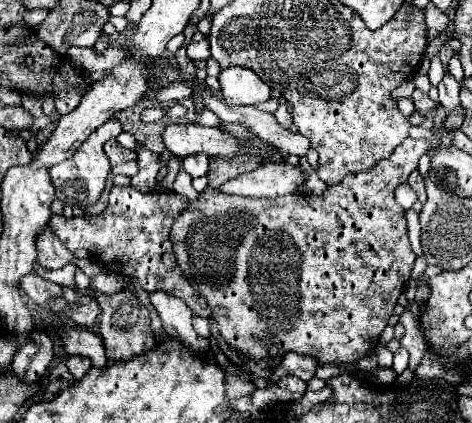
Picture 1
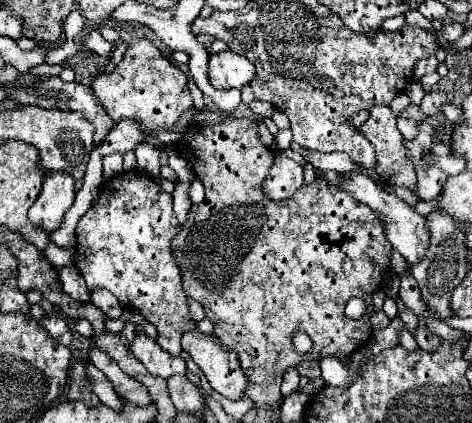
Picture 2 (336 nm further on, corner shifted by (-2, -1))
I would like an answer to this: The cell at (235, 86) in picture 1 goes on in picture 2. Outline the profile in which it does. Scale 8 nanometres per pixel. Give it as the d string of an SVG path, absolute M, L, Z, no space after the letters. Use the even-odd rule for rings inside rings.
M221 51L209 57L207 75L213 87L221 87L221 89L237 87L239 89L255 77L255 67L243 55L237 55L233 51Z

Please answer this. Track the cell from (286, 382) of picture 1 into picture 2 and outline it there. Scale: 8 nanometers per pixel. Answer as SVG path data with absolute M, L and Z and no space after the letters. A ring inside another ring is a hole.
M291 367L291 369L287 369L287 371L285 371L285 375L283 375L281 395L283 395L283 397L287 397L289 393L293 393L293 391L297 391L297 389L299 389L299 373L297 373L297 369L295 369L295 367Z

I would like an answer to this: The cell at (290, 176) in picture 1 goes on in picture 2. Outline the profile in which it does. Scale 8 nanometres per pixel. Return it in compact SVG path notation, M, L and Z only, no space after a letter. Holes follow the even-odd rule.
M345 173L345 179L339 181L339 187L345 187L345 191L349 191L349 195L353 195L357 201L365 203L367 207L371 207L375 213L379 213L379 219L381 219L381 223L385 227L385 233L387 233L389 243L393 245L393 249L397 249L405 257L405 261L409 265L415 265L415 263L419 263L425 257L425 251L429 249L429 229L427 229L425 217L419 215L411 205L407 205L397 195L383 191L367 175Z

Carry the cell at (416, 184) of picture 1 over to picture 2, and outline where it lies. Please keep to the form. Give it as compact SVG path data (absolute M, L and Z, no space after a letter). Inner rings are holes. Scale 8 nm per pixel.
M377 105L371 109L371 117L361 125L359 131L375 147L375 171L379 177L389 185L415 191L417 177L413 175L413 167L409 167L409 159L405 157L403 135L399 133L395 121L397 115L387 105Z

